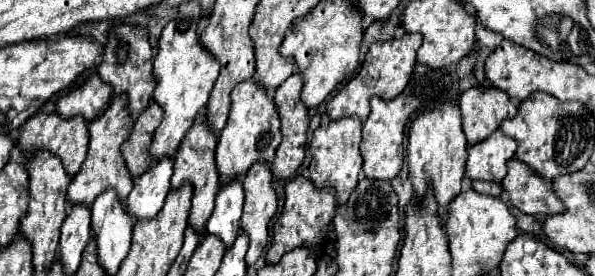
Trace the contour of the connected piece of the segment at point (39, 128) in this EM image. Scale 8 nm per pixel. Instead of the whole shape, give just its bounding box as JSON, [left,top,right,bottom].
[19,112,89,176]

